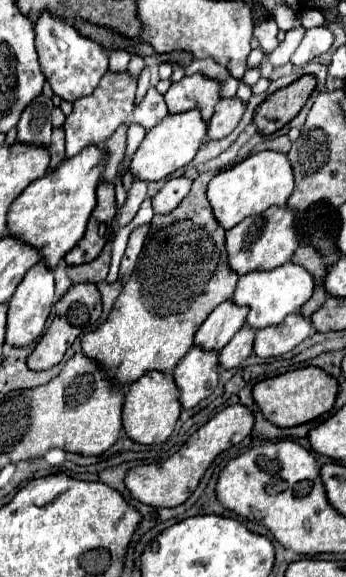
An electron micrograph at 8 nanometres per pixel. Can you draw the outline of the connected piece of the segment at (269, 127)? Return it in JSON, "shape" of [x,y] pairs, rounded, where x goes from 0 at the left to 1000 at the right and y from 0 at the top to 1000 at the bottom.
{"shape":[[[873,132],[838,149],[792,159],[775,166],[740,191],[734,215],[757,232],[792,232],[798,225],[821,222],[884,180],[890,166],[913,153],[913,132]]]}

